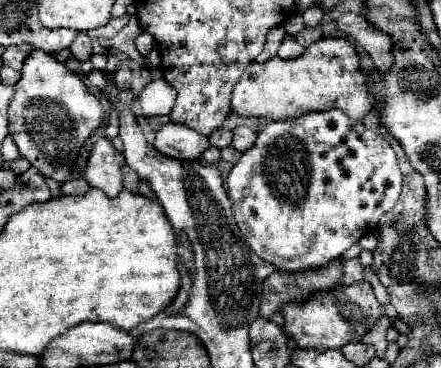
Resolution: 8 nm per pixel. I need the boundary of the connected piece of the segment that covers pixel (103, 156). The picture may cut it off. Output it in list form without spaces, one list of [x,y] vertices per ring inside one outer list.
[[[99,138],[89,152],[87,164],[83,166],[83,178],[91,188],[103,190],[107,196],[117,196],[123,188],[121,166],[125,158],[123,154],[115,152],[111,140]]]

